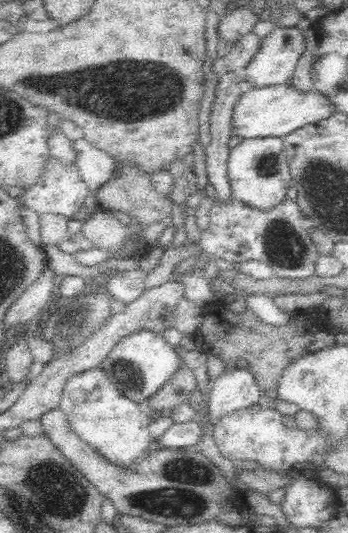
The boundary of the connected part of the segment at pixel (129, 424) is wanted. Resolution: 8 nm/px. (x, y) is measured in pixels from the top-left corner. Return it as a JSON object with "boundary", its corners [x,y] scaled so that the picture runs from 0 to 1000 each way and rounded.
{"boundary":[[[287,687],[244,690],[244,694],[227,694],[227,698],[204,702],[181,717],[167,765],[193,780],[204,803],[244,829],[273,839],[273,844],[282,844],[319,867],[356,867],[356,871],[371,871],[382,859],[394,859],[399,852],[425,844],[440,826],[425,809],[428,794],[422,794],[417,764],[353,743]]]}

